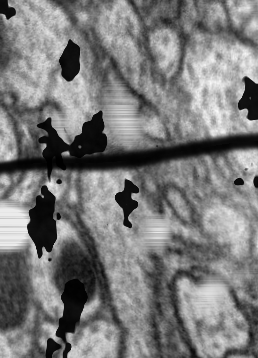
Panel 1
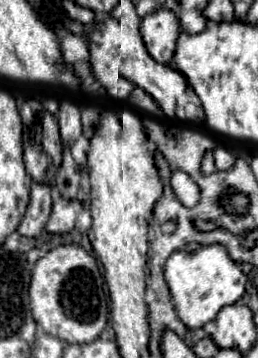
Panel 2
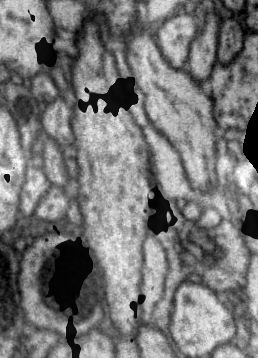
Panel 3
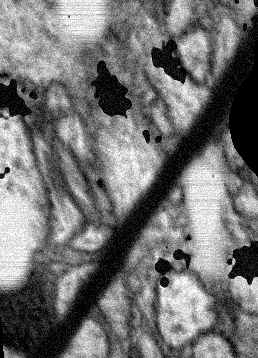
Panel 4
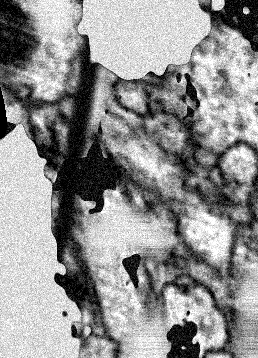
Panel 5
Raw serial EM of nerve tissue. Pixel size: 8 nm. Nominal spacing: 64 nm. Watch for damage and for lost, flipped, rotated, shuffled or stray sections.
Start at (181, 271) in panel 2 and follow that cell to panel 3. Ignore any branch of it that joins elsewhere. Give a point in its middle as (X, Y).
(200, 322)

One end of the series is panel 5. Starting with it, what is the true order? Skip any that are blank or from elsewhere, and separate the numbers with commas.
5, 1, 2, 4, 3

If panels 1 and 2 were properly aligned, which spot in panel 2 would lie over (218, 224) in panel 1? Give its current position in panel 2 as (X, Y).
(222, 198)

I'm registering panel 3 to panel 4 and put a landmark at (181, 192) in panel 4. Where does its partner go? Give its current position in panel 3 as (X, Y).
(202, 209)

